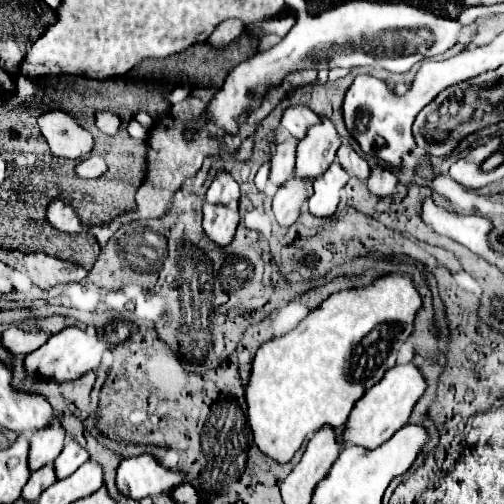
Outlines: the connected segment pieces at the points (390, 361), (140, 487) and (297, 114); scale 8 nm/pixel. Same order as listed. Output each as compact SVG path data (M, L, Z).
M408 273L378 275L370 285L352 287L332 293L320 307L316 307L296 329L260 345L252 377L246 389L248 419L260 451L278 463L286 463L304 443L310 431L322 425L344 425L356 401L380 381L380 377L396 365L396 357L404 341L414 331L416 313L422 307L422 297Z
M152 453L124 459L116 475L116 485L120 493L132 499L158 495L164 489L174 489L184 481L186 475L182 471L172 471L164 467Z
M292 105L282 113L282 127L292 135L292 137L304 137L304 129L308 129L308 125L312 125L312 121L316 121L316 113L306 107L306 105Z

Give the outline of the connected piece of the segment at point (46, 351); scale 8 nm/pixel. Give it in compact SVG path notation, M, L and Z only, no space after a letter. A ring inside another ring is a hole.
M116 319L114 323L106 325L102 333L96 335L86 333L80 327L64 327L62 331L54 333L48 339L48 343L44 343L40 349L36 349L32 355L26 357L26 367L30 373L36 373L38 377L56 377L56 381L78 379L86 371L92 371L100 365L104 351L126 343L134 331L136 331L136 323L128 319Z

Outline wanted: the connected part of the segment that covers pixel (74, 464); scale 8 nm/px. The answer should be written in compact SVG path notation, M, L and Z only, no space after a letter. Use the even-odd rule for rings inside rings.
M76 439L66 441L60 457L54 461L58 479L64 479L64 477L72 475L72 473L74 473L84 461L88 461L88 459L90 459L90 453L88 453Z

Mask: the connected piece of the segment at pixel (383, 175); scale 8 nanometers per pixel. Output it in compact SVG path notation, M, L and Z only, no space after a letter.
M374 165L370 169L370 177L368 177L366 185L374 195L392 195L392 193L396 193L398 179L390 169L386 169L382 165Z

